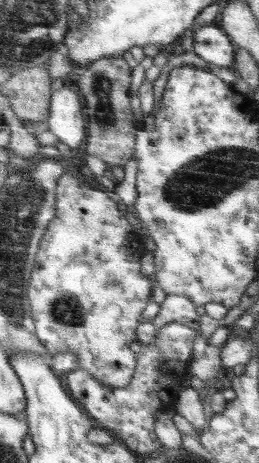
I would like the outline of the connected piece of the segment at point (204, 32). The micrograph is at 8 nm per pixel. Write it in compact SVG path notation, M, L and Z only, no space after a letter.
M214 23L201 26L193 32L194 53L208 64L214 63L220 67L232 67L234 61L234 45L228 39L226 31L222 33Z

